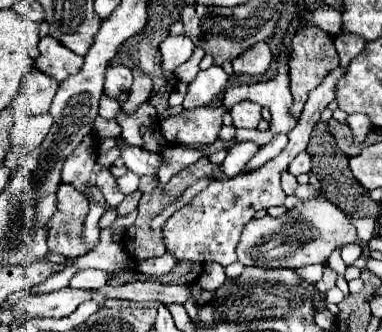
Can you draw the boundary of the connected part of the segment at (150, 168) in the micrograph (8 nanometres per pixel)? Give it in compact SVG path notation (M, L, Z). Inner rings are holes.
M124 146L122 158L124 158L128 170L132 170L140 176L144 176L144 174L156 176L160 166L164 164L164 158L160 152L150 152L150 150L136 148L136 146Z

